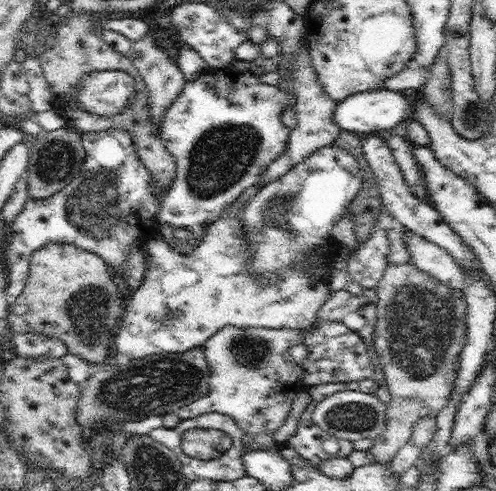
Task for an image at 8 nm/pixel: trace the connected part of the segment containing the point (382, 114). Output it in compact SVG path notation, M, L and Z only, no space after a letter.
M387 88L375 89L373 91L357 92L344 101L337 103L332 112L333 122L341 129L366 136L380 129L392 130L399 122L412 120L413 102L401 91L391 91Z

